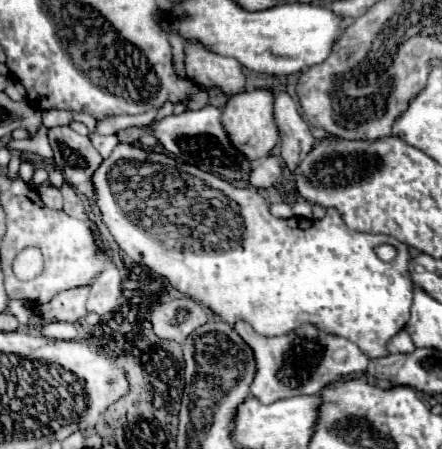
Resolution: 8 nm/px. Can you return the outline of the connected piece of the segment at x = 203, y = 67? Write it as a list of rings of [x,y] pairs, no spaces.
[[[185,44],[187,78],[203,88],[219,88],[223,94],[245,92],[245,74],[235,58],[205,50],[201,44]]]

